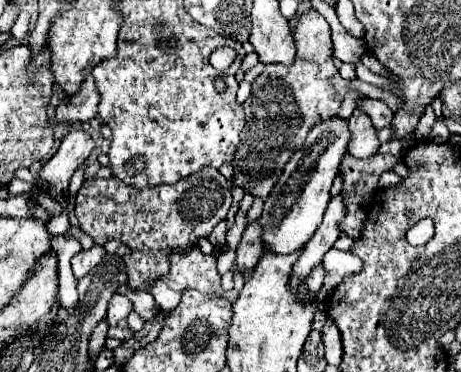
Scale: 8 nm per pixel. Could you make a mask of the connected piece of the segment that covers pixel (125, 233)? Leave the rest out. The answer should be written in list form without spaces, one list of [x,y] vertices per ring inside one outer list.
[[[211,166],[199,170],[197,174],[191,174],[187,178],[183,178],[177,184],[161,184],[161,186],[151,186],[151,188],[135,188],[135,186],[127,186],[125,182],[117,182],[117,178],[89,178],[83,182],[81,190],[77,192],[75,198],[75,214],[77,220],[81,224],[81,230],[85,234],[89,234],[95,244],[103,244],[107,240],[119,240],[123,242],[131,254],[123,256],[121,262],[127,270],[127,284],[131,290],[151,290],[151,282],[161,278],[161,274],[169,274],[169,254],[181,254],[181,250],[193,250],[193,246],[197,246],[199,238],[207,238],[213,228],[225,220],[229,208],[233,204],[231,198],[231,188],[229,188],[229,180],[219,172],[213,170]]]

